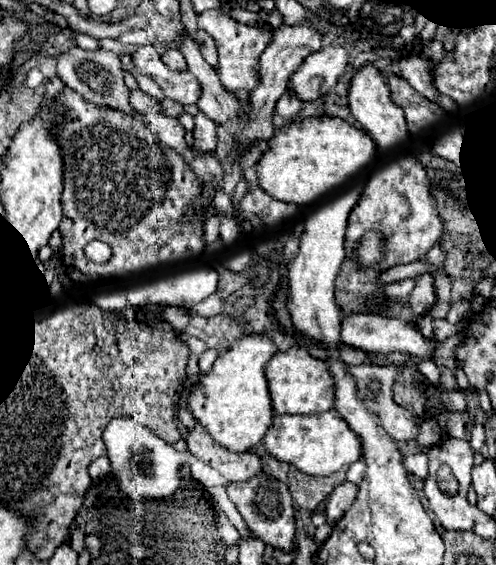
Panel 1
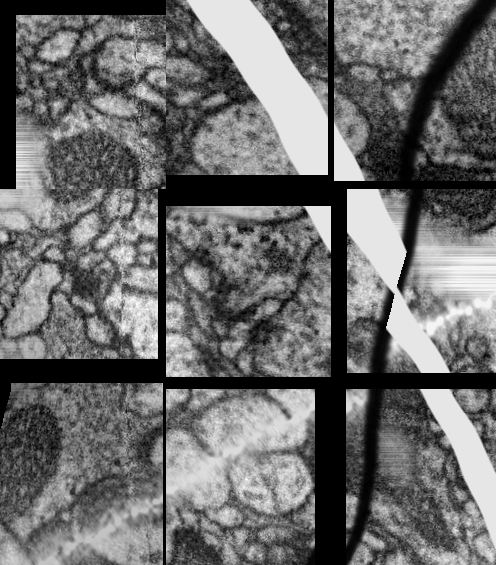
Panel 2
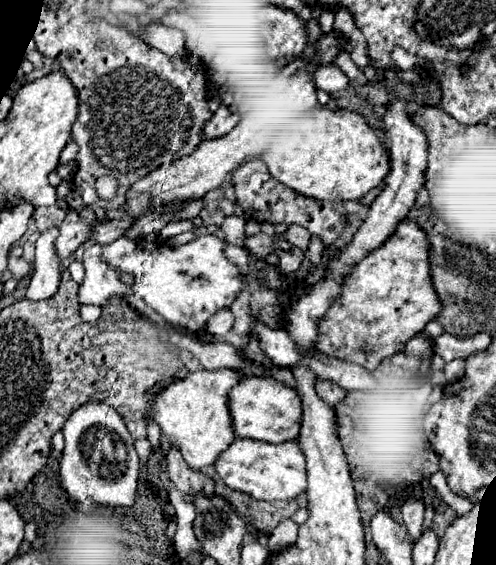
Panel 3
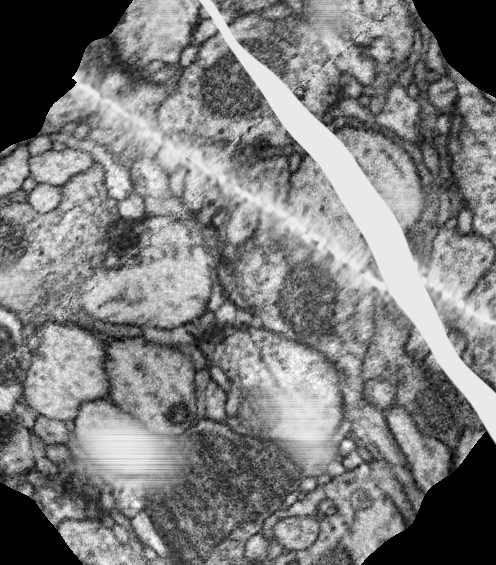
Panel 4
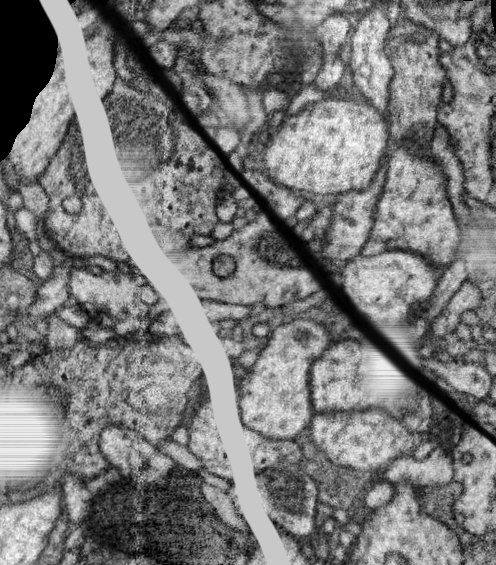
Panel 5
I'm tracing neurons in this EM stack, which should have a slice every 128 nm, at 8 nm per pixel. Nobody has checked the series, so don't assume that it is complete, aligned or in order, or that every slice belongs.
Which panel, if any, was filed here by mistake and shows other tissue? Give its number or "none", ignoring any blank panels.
none

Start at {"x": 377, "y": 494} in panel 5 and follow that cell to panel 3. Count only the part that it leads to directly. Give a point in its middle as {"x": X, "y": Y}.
{"x": 283, "y": 536}

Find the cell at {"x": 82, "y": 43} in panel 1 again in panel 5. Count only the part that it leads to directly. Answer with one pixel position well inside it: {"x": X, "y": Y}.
{"x": 34, "y": 131}

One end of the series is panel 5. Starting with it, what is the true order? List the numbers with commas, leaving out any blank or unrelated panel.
5, 1, 3, 2, 4

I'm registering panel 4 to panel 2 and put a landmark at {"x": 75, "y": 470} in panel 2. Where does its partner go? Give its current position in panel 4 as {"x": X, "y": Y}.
{"x": 7, "y": 295}

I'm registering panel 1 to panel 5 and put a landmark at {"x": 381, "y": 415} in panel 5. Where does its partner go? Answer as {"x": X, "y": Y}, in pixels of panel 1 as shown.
{"x": 349, "y": 416}

